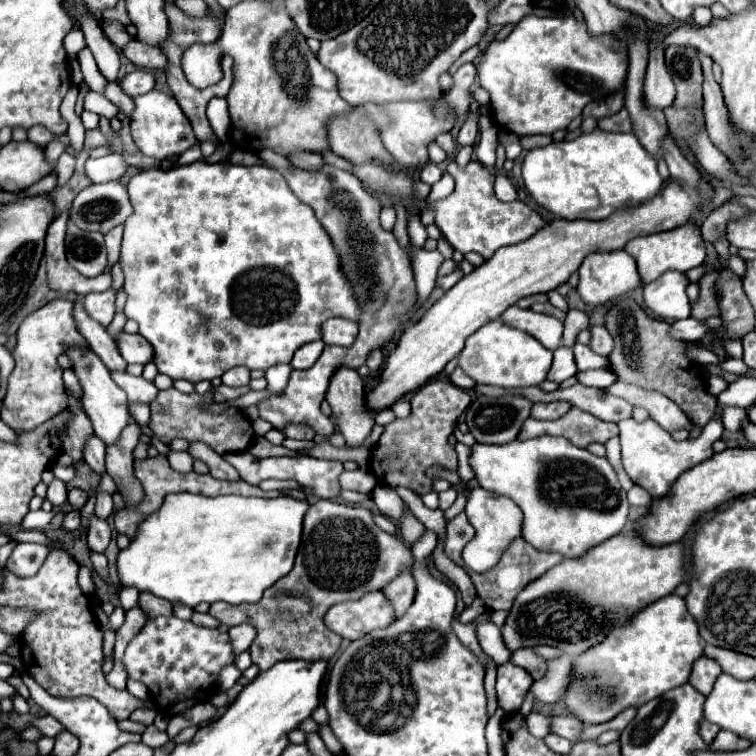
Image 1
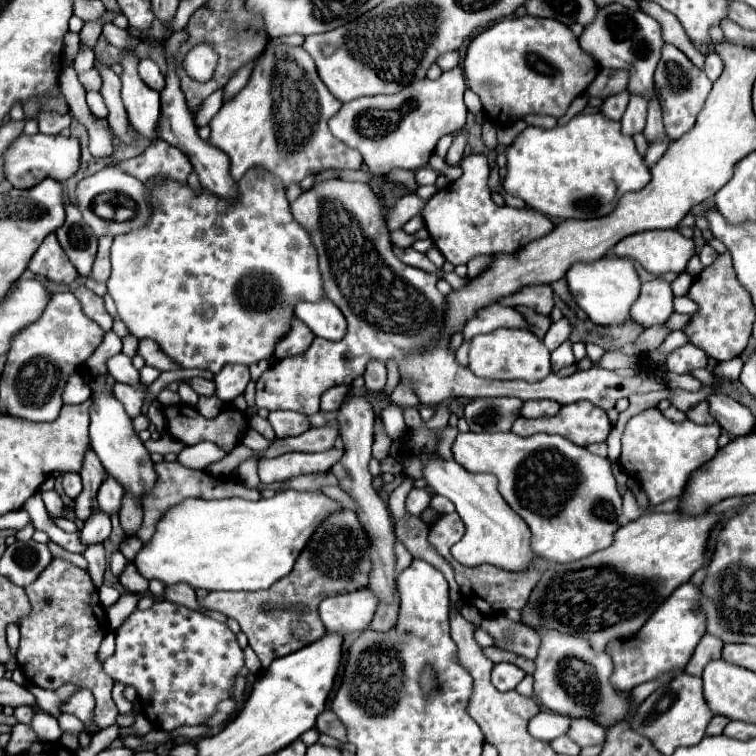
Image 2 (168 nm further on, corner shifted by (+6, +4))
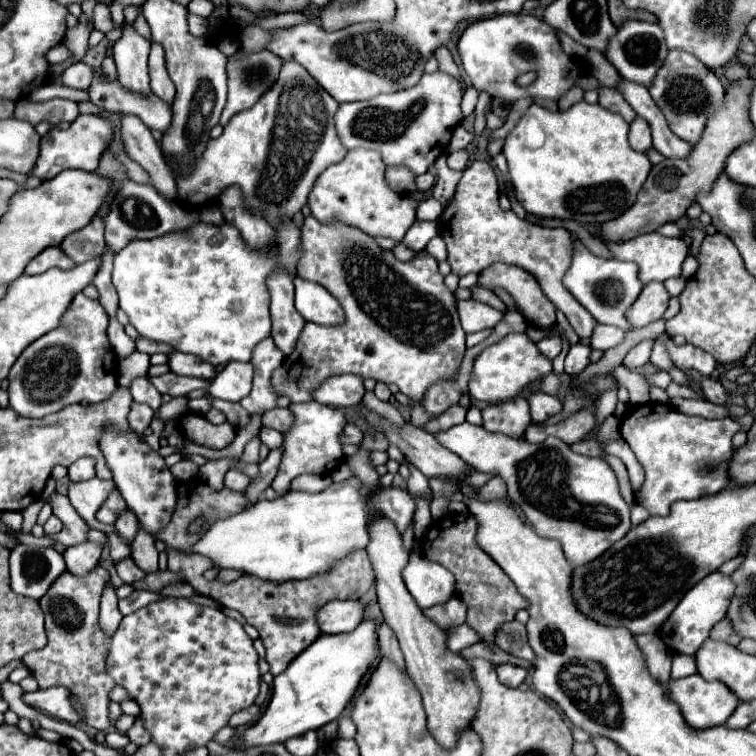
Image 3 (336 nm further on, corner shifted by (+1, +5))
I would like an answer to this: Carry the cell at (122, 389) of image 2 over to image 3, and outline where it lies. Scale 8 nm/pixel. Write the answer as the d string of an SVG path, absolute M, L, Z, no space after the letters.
M131 404L131 412L129 412L129 426L133 432L139 432L143 434L145 428L151 424L151 418L153 418L153 410L147 408L147 404Z

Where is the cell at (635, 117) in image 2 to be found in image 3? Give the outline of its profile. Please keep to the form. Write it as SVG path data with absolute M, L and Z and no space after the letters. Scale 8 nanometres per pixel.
M635 118L629 130L629 144L633 150L647 152L651 148L651 128L643 118Z

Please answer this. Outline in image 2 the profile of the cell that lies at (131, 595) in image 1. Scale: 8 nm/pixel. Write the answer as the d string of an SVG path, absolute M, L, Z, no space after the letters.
M116 551L116 553L110 557L110 569L112 569L114 577L120 577L120 573L122 573L122 569L124 569L126 563L128 563L128 559L126 559L120 551Z

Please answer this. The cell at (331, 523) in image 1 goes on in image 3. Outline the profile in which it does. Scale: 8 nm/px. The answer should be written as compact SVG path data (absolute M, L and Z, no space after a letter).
M169 550L169 570L181 572L185 580L203 596L213 598L225 608L239 610L251 626L255 626L261 634L261 640L267 650L267 662L271 666L271 674L281 674L293 658L297 658L313 640L321 634L315 624L315 612L331 602L331 600L357 600L361 598L375 582L375 574L369 562L367 552L353 552L347 560L341 560L331 572L323 576L313 576L307 580L287 580L287 582L271 582L255 576L243 576L237 582L221 582L219 578L205 580L205 572L211 570L211 562L205 556L183 556L181 550Z

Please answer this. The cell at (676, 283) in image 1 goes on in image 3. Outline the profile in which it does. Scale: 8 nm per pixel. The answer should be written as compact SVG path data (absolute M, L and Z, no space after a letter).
M651 282L625 312L625 318L633 328L643 328L663 316L663 312L667 310L667 302L669 294L665 286L661 282Z

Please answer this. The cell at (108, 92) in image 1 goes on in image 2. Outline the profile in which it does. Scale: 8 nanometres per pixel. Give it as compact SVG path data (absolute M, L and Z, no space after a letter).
M90 69L90 71L82 73L82 75L78 75L78 79L80 79L80 83L84 85L86 91L100 91L102 89L102 79L100 79L96 69Z

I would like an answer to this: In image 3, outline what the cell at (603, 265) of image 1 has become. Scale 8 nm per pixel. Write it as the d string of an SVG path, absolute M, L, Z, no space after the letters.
M573 240L573 262L569 270L563 276L563 286L575 296L575 300L585 306L593 318L599 324L611 324L619 326L623 330L631 330L631 326L625 320L625 310L637 300L639 292L643 290L643 284L637 278L637 264L631 262L619 262L615 258L605 260L595 254L591 254L581 240Z

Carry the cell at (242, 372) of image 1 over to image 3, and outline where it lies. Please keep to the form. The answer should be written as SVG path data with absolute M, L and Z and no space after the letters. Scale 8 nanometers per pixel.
M229 362L211 382L209 394L227 402L239 402L251 392L253 366L249 362Z

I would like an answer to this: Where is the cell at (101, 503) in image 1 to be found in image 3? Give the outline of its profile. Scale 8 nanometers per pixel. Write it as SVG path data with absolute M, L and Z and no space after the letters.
M85 542L85 544L79 544L79 546L71 546L71 548L65 550L63 558L65 558L67 570L71 574L85 576L99 564L101 546L95 544L95 542Z

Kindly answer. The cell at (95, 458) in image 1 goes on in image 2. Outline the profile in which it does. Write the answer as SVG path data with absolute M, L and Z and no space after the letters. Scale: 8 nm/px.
M106 475L104 483L98 489L98 505L100 505L100 509L106 511L108 515L116 513L120 509L122 495L124 495L122 485L112 475Z

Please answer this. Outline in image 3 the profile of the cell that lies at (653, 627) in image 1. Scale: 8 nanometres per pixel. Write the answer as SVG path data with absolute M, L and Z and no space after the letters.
M713 572L711 576L705 576L695 588L691 588L691 592L687 592L687 596L683 596L675 612L667 618L667 624L663 624L659 634L661 640L667 644L667 648L671 652L695 654L699 646L709 638L711 628L727 616L727 608L733 598L733 592L735 592L735 582L731 580L731 576L725 576L721 572Z

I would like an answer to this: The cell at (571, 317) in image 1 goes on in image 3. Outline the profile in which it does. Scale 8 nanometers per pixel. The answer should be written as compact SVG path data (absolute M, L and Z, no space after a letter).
M543 338L537 346L549 360L553 360L555 356L559 356L559 352L563 348L563 342L561 342L561 338Z

